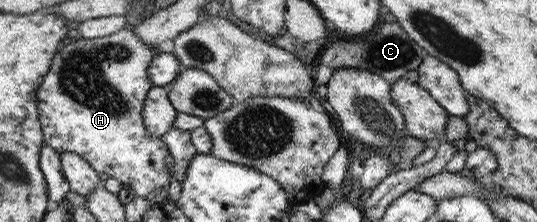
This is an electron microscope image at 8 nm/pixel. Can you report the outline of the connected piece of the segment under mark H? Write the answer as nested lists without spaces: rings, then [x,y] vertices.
[[[127,28],[102,38],[78,37],[59,47],[37,93],[46,142],[59,155],[65,152],[81,154],[95,171],[118,179],[123,186],[132,187],[137,197],[144,198],[162,196],[169,186],[169,172],[165,168],[165,157],[169,154],[166,143],[163,138],[150,137],[146,133],[142,112],[147,92],[153,86],[148,67],[158,46],[143,43],[134,30]]]

